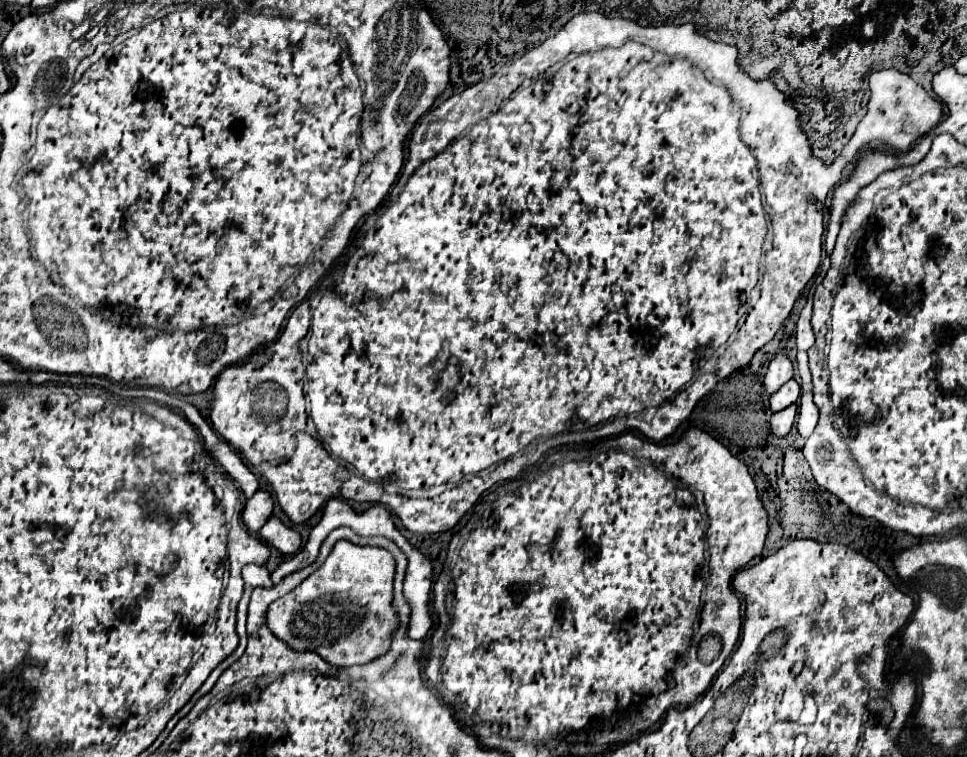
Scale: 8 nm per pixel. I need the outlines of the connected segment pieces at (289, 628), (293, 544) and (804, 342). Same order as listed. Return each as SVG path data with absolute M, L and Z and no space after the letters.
M338 541L324 565L302 581L294 591L274 601L268 609L268 627L276 637L288 641L296 651L316 651L324 661L334 667L364 665L390 645L390 635L396 629L396 615L392 609L392 555L380 547L356 547L350 541Z
M270 517L266 525L260 529L260 535L266 539L268 545L276 547L284 555L294 555L302 543L300 533L286 527L278 517Z
M800 313L798 323L796 323L796 347L800 351L808 351L814 345L814 331L810 325L810 317L808 313Z

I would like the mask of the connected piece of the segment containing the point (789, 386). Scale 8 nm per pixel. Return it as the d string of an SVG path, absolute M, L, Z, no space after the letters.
M790 379L776 393L772 393L772 397L770 397L770 409L772 411L780 411L780 409L796 403L798 397L800 397L800 385L798 385L796 379Z

